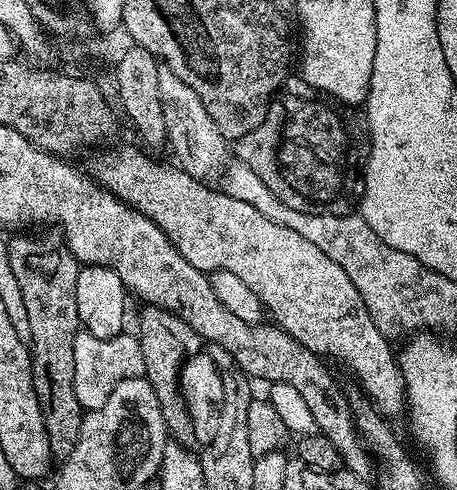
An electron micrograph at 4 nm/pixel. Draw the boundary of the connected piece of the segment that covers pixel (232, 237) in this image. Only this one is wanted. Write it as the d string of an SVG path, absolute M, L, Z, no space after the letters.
M122 147L119 151L108 152L106 159L95 161L92 178L117 199L123 199L130 207L144 213L144 217L148 217L168 237L188 265L207 273L228 270L240 277L256 293L265 310L270 315L274 314L273 322L283 331L312 353L330 361L335 359L354 371L358 378L357 386L370 396L374 408L382 416L395 417L406 411L406 379L398 368L396 351L390 348L393 347L391 340L384 338L380 329L376 329L376 321L372 321L356 285L352 285L352 277L348 277L348 273L344 273L344 269L340 269L340 265L336 265L324 249L316 249L316 245L312 245L308 237L300 237L296 229L288 229L264 217L260 209L244 201L236 201L236 197L226 194L225 190L196 181L181 166L169 167L166 163L157 163L152 156L145 155L150 153L142 151Z

